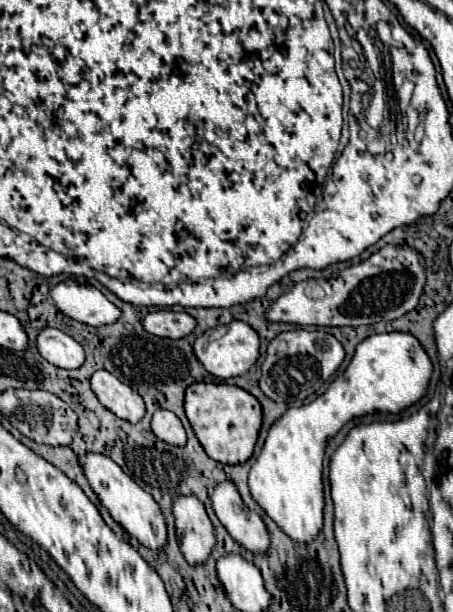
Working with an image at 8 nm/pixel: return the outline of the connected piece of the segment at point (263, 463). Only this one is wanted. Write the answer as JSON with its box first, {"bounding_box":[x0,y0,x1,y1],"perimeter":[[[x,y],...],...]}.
{"bounding_box":[249,331,433,543],"perimeter":[[[391,331],[363,339],[357,345],[355,355],[349,367],[345,369],[345,373],[337,377],[321,397],[317,397],[309,405],[287,409],[281,415],[281,419],[277,419],[277,423],[273,423],[273,427],[269,429],[265,447],[249,471],[249,491],[255,497],[255,501],[291,539],[299,543],[311,543],[323,527],[323,507],[325,507],[323,457],[325,457],[327,439],[337,435],[337,431],[355,417],[369,415],[373,411],[399,413],[409,405],[417,403],[427,393],[431,373],[433,373],[431,359],[415,335],[407,331]]]}

